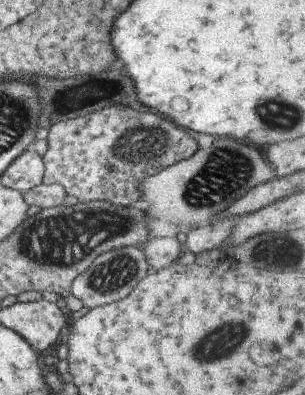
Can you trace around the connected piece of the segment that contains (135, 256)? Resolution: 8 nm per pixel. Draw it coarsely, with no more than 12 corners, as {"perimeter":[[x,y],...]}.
{"perimeter":[[136,246],[98,255],[68,292],[89,310],[127,297],[147,267]]}

